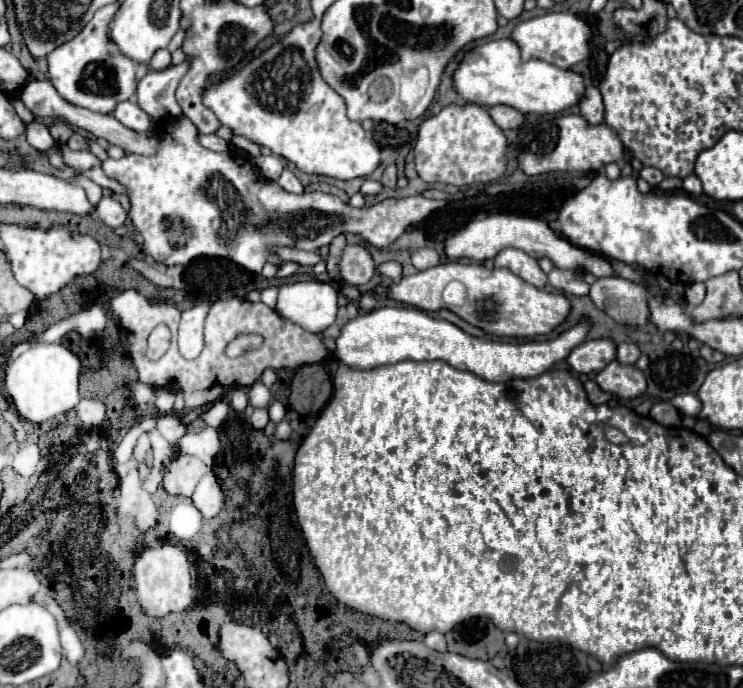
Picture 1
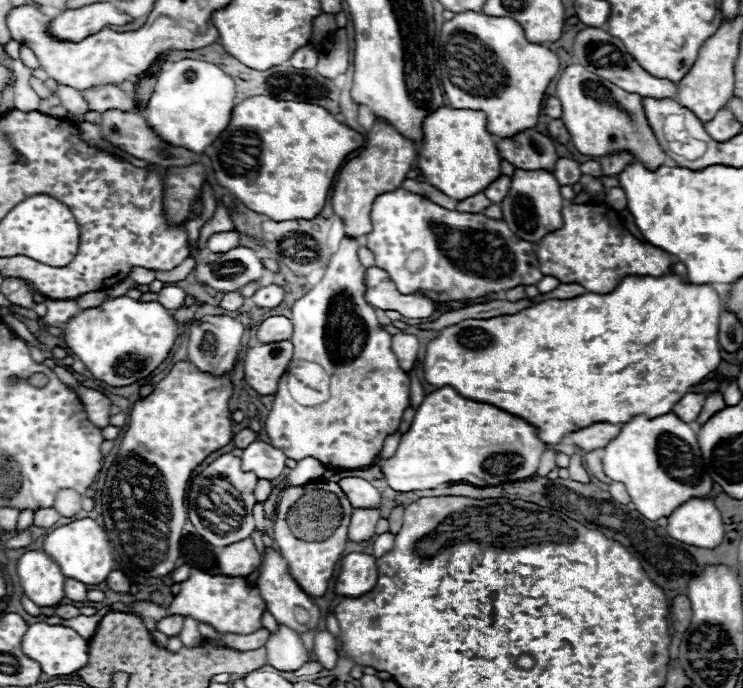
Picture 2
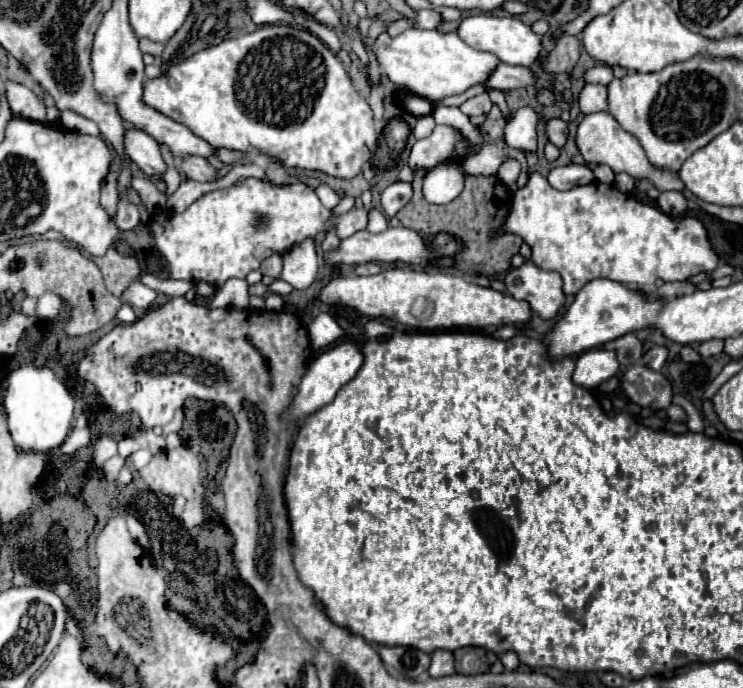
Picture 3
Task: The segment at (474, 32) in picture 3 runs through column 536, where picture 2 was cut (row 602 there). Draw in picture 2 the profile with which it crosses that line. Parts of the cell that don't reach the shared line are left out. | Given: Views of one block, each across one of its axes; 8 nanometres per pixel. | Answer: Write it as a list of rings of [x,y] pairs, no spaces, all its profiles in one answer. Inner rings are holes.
[[[28,550],[18,558],[18,580],[38,606],[58,606],[64,598],[64,574],[44,550]]]

